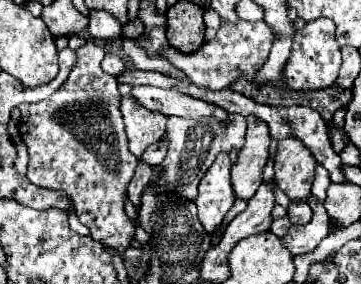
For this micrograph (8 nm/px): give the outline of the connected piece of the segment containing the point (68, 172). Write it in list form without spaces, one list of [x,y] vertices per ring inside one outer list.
[[[95,41],[79,47],[75,67],[55,95],[39,103],[19,105],[19,135],[29,149],[27,179],[37,187],[67,193],[91,237],[123,251],[135,235],[135,225],[123,205],[139,159],[129,151],[119,111],[121,95],[115,77],[101,69],[103,55],[103,47]]]

